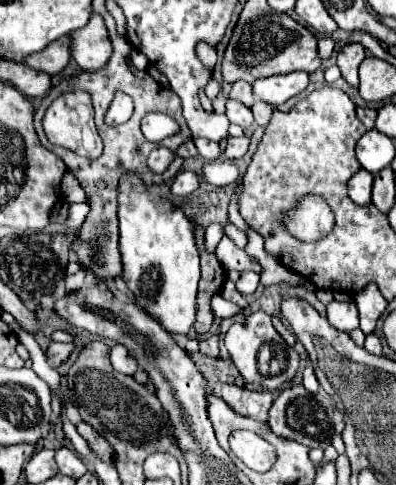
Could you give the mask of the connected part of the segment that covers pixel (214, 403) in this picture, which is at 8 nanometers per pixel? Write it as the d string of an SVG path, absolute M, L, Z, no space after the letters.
M209 395L209 417L215 429L215 435L219 439L219 443L223 445L223 449L229 454L229 435L237 429L249 429L261 435L261 431L271 431L269 427L261 425L261 421L255 419L247 419L237 415L235 411L231 411L231 407L227 403L223 403L221 397Z

